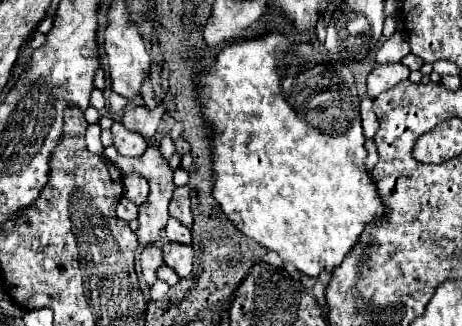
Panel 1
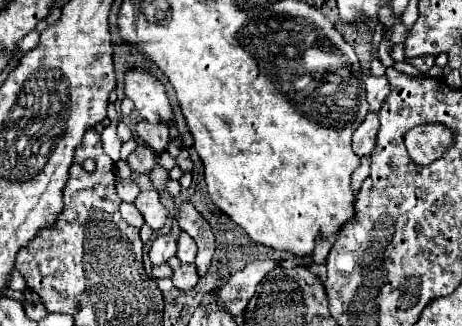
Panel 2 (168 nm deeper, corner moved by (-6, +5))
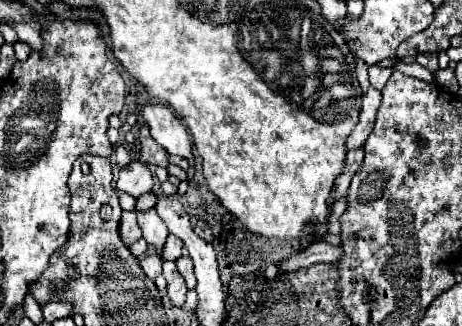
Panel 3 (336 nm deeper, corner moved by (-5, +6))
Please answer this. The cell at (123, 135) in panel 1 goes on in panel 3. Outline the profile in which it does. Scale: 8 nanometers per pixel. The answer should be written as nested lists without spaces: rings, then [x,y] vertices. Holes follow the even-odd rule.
[[[132,160],[128,166],[120,168],[116,188],[120,192],[128,192],[130,196],[138,198],[144,192],[150,192],[152,184],[154,184],[154,176],[152,176],[150,168],[146,166],[146,162]]]

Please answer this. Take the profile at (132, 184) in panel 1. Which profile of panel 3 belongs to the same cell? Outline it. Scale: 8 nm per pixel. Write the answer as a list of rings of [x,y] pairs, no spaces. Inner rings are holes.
[[[154,208],[138,212],[138,224],[142,228],[142,234],[144,234],[146,242],[154,244],[156,250],[160,252],[164,242],[166,242],[168,230],[166,230],[166,224],[162,222],[162,218],[158,218],[158,212]]]

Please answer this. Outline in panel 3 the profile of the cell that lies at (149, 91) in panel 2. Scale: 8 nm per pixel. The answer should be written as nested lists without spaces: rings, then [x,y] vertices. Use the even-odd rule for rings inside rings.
[[[144,104],[142,118],[150,128],[152,138],[168,150],[168,154],[184,156],[192,160],[192,142],[182,122],[164,104]]]

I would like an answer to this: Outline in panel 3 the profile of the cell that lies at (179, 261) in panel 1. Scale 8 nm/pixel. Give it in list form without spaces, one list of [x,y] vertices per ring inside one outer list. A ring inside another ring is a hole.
[[[164,262],[164,278],[168,282],[168,296],[176,306],[182,306],[186,300],[186,282],[182,282],[182,274],[178,274],[174,262]]]

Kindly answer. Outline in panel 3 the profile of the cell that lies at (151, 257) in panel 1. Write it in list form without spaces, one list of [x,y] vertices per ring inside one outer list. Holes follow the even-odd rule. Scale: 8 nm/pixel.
[[[168,234],[166,246],[162,248],[160,258],[162,258],[162,260],[176,260],[180,254],[182,254],[182,240],[180,240],[180,238],[174,238],[172,234]]]

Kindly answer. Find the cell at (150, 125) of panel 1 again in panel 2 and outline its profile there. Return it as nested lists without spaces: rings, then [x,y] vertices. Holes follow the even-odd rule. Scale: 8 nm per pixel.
[[[139,121],[137,127],[137,137],[149,145],[155,155],[167,151],[167,143],[169,143],[169,127],[163,127],[163,123],[147,123],[147,121]]]

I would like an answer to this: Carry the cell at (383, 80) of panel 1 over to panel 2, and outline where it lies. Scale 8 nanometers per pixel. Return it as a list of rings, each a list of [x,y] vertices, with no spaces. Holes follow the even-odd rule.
[[[369,75],[365,79],[365,89],[367,89],[367,103],[369,103],[369,111],[379,111],[379,107],[383,105],[383,99],[389,95],[389,85],[387,85],[387,77],[375,77]]]

